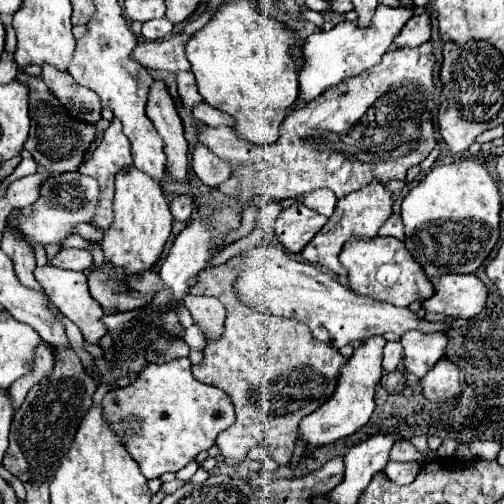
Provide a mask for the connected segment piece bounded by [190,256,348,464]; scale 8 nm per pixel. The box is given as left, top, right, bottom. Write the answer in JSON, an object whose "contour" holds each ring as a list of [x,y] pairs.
{"contour":[[[234,256],[226,264],[214,266],[210,270],[203,270],[200,273],[197,283],[190,288],[190,294],[194,296],[214,296],[218,298],[224,308],[226,308],[226,322],[224,322],[224,332],[218,340],[212,340],[204,348],[204,360],[200,364],[192,366],[192,374],[196,380],[216,386],[224,390],[236,410],[236,422],[226,428],[222,434],[216,438],[216,446],[220,448],[220,456],[224,458],[236,458],[244,460],[246,452],[254,446],[262,446],[268,456],[272,456],[278,464],[288,464],[296,446],[298,438],[298,424],[304,416],[312,414],[318,410],[328,398],[334,394],[340,370],[348,362],[338,350],[326,346],[324,342],[318,342],[308,326],[302,326],[302,322],[294,318],[280,318],[272,314],[262,314],[260,310],[246,306],[238,300],[238,290],[236,282],[242,272],[242,258]]]}

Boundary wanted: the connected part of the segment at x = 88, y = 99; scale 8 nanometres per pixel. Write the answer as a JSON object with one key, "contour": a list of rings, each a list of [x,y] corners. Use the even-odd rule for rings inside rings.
{"contour":[[[44,64],[42,66],[42,78],[50,92],[54,92],[62,104],[66,104],[66,110],[74,114],[76,118],[82,118],[86,122],[98,122],[100,120],[100,98],[96,92],[78,86],[68,72],[58,70],[56,66]]]}

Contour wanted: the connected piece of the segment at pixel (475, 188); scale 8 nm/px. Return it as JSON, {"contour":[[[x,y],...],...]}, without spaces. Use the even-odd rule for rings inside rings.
{"contour":[[[462,160],[448,166],[436,166],[402,200],[402,222],[406,230],[404,246],[412,254],[412,258],[420,262],[428,278],[444,274],[472,274],[488,258],[498,242],[500,208],[502,202],[498,184],[482,164],[474,160]]]}

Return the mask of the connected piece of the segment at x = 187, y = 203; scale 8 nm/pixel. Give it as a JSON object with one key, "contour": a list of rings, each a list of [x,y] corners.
{"contour":[[[176,196],[170,200],[170,210],[176,220],[190,220],[194,212],[194,198],[190,196]]]}

